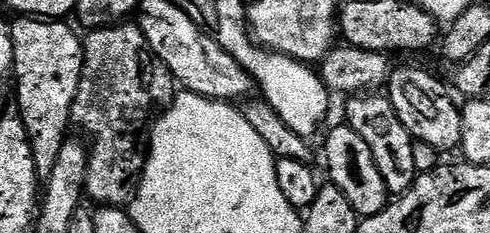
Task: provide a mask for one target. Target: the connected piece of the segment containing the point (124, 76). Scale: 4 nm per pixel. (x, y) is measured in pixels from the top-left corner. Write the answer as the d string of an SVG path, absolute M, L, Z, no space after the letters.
M134 22L118 23L115 27L102 27L96 31L87 31L82 36L83 68L77 97L71 106L71 121L80 127L89 140L87 152L87 180L85 195L95 205L119 207L126 204L135 193L136 183L143 173L145 158L145 140L153 126L152 120L166 111L175 100L177 84L171 76L171 70L153 53L145 33Z

